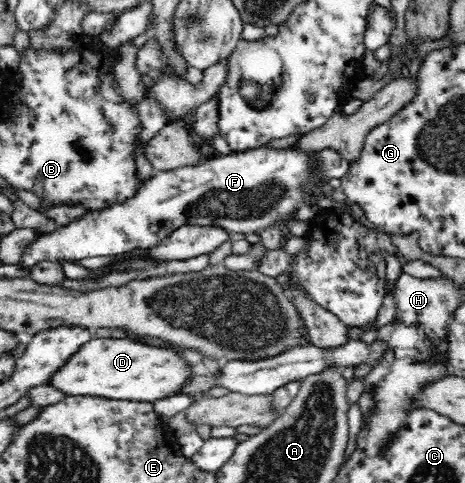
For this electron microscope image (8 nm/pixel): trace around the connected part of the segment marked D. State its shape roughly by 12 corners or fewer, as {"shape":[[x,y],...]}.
{"shape":[[93,337],[49,383],[69,396],[155,402],[192,367],[171,347]]}

